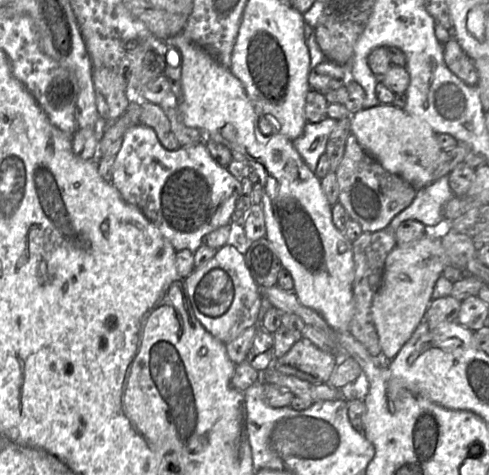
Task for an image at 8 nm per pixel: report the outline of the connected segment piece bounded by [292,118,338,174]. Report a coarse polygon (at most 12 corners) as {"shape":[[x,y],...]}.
{"shape":[[331,118],[307,123],[292,141],[296,151],[315,174],[326,152]]}

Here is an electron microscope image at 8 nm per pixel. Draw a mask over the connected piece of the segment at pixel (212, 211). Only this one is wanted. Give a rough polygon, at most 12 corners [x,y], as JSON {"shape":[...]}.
{"shape":[[129,128],[112,182],[176,251],[231,222],[239,178],[206,144]]}

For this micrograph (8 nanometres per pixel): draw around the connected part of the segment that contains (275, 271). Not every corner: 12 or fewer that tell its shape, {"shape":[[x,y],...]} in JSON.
{"shape":[[269,240],[253,241],[244,260],[259,287],[277,285],[283,267]]}

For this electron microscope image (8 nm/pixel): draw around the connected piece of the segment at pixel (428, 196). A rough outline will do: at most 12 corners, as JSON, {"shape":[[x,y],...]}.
{"shape":[[448,175],[418,190],[387,228],[406,220],[426,228],[445,221],[454,196]]}

